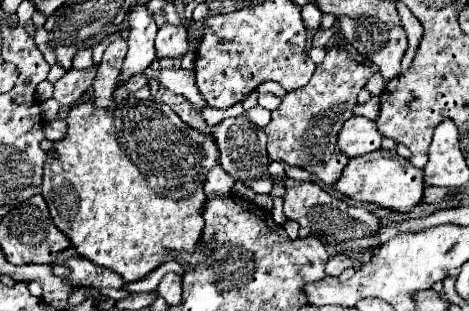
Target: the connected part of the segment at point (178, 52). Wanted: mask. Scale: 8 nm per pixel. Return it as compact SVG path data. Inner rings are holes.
M162 26L156 36L156 56L180 60L188 52L188 30L184 26Z

